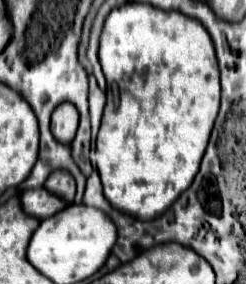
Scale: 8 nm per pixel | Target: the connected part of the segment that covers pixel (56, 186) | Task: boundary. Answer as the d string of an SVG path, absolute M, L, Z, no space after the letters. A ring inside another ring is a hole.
M55 171L49 175L49 179L45 181L45 189L55 193L57 197L61 197L65 203L73 203L75 197L75 181L67 171Z

